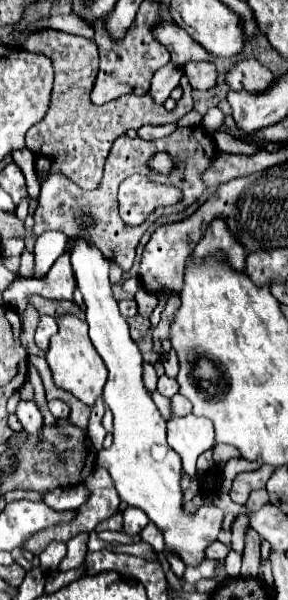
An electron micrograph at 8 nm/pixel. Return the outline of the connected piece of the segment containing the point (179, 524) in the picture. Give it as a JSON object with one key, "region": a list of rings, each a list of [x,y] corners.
{"region":[[[77,237],[71,249],[71,265],[87,305],[89,337],[109,371],[103,399],[113,411],[113,445],[97,453],[97,465],[109,471],[121,501],[143,509],[159,527],[165,539],[165,553],[177,555],[185,565],[199,565],[205,559],[205,549],[221,531],[225,511],[215,505],[201,505],[195,513],[183,511],[181,457],[169,447],[167,421],[161,417],[151,393],[143,385],[143,357],[129,337],[127,321],[121,317],[111,293],[109,259],[91,241]]]}

